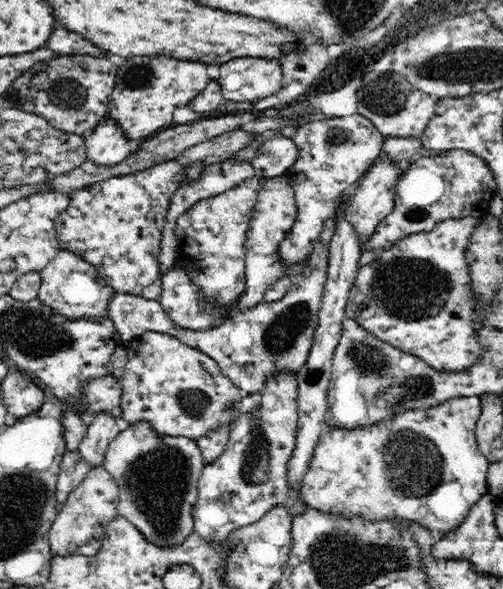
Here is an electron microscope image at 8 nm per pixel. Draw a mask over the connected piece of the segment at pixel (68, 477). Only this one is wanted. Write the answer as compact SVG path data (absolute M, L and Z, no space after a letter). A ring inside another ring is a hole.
M67 451L61 459L55 489L56 502L60 508L66 505L70 494L87 478L90 465L80 459L78 452Z

